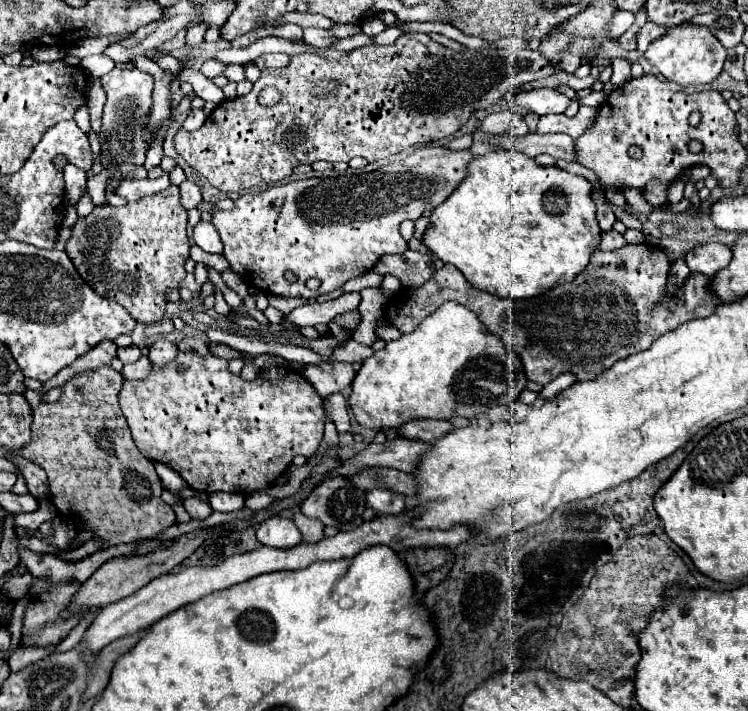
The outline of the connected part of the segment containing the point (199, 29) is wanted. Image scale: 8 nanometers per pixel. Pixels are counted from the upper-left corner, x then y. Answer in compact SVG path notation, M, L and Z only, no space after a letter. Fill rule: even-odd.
M196 23L196 25L188 27L188 33L186 33L186 45L198 47L198 45L204 41L204 31L206 31L206 27L204 27L202 23Z

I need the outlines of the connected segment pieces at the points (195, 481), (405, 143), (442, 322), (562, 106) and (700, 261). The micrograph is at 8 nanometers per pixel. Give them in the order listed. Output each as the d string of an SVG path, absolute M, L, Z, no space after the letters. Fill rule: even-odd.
M186 351L186 353L178 353L178 357L174 361L170 361L166 367L162 369L152 369L150 377L140 379L140 381L124 381L122 389L120 389L120 407L124 411L124 417L128 419L128 427L132 431L132 439L136 443L136 447L140 449L140 453L154 461L154 463L164 463L168 467L172 467L186 483L188 487L192 487L198 493L216 493L216 491L228 491L228 493L244 493L250 495L254 491L262 491L268 485L274 485L274 481L290 467L292 459L296 455L304 455L306 459L312 457L318 451L318 445L324 437L324 407L322 407L322 399L318 397L318 393L314 391L314 387L304 379L302 373L298 373L294 367L266 367L258 373L256 379L246 381L240 375L232 373L228 369L228 361L218 357L216 353L208 353L208 355L200 355L196 351ZM184 363L186 365L186 373L178 373L176 367Z
M426 33L402 35L392 45L358 47L338 61L300 53L290 57L288 67L262 69L260 79L246 97L222 101L200 129L180 129L176 133L176 151L214 187L224 193L236 193L242 189L276 183L292 175L294 167L300 163L312 165L318 159L330 163L348 163L352 157L364 157L372 163L396 155L408 147L448 137L460 129L474 111L494 105L512 87L520 87L554 73L556 69L538 49L482 49L456 53L440 43L434 43ZM320 81L336 81L336 89L326 97L318 97L312 93L312 87ZM266 87L276 87L282 93L280 103L262 107L256 101L258 93Z
M446 301L412 333L406 333L396 341L388 341L382 351L376 351L364 361L362 369L352 381L350 407L362 427L396 429L408 419L450 419L452 415L480 415L482 411L488 411L488 407L512 403L518 399L526 389L526 383L528 379L522 367L522 359L510 351L500 337L492 335L478 319L478 315L474 315L474 311L462 307L456 301Z
M530 89L518 91L512 97L512 103L536 115L548 115L548 113L564 113L570 99L558 93L556 89Z
M704 243L702 247L690 251L686 255L686 265L692 273L702 273L702 275L716 275L716 271L724 269L732 259L730 247L724 243Z

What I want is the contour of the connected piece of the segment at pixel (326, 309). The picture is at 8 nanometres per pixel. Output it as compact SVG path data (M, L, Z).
M342 293L338 299L306 303L290 311L284 319L294 327L316 327L320 323L330 323L336 315L358 309L360 293Z

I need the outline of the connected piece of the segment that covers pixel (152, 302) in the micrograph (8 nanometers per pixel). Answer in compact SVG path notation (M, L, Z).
M170 185L168 189L156 195L146 195L138 201L128 201L122 207L112 207L112 205L96 207L88 217L78 219L66 243L66 255L72 259L80 277L98 295L120 303L132 315L134 321L150 325L164 317L164 309L166 309L164 291L178 287L178 283L186 277L184 263L190 251L186 225L188 225L186 209L180 203L178 187Z

